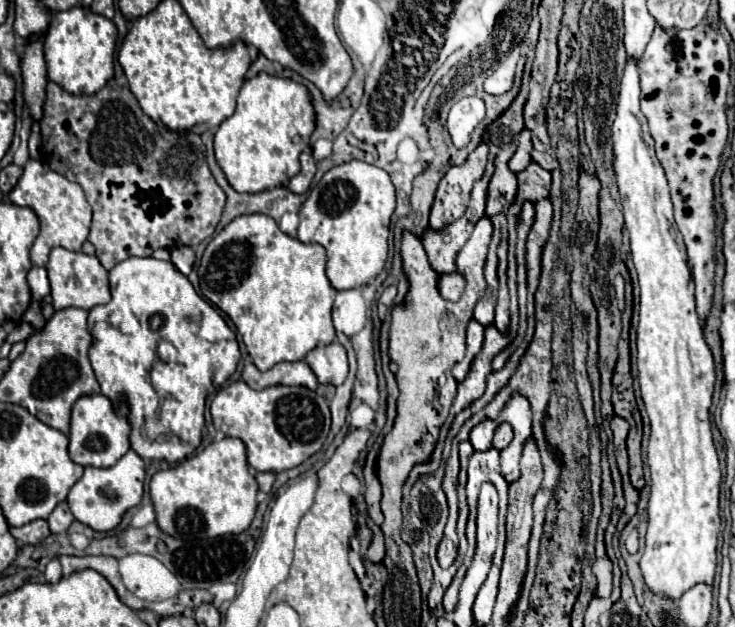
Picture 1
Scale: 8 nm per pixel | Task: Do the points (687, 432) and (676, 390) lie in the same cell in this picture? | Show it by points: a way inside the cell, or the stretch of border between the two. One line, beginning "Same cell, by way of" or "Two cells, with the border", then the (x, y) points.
Same cell, by way of (686, 411)

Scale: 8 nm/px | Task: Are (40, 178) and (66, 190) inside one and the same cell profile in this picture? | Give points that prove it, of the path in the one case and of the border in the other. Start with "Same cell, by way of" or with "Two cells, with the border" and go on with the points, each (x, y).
Same cell, by way of (53, 191), (68, 185)

